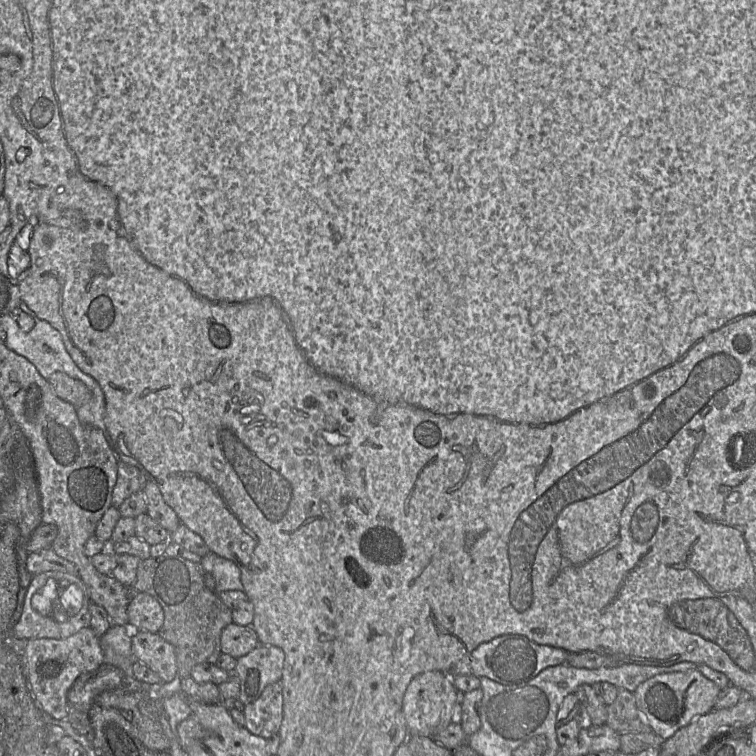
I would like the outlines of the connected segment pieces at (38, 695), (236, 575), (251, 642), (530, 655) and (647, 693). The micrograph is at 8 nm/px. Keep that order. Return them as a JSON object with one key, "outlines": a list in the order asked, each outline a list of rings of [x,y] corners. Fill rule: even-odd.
{"outlines":[[[[91,627],[61,639],[28,639],[24,651],[27,662],[28,682],[37,706],[52,718],[68,717],[67,693],[75,681],[85,673],[96,671],[104,664],[104,653],[98,637]]],[[[210,552],[201,559],[201,565],[214,578],[214,592],[218,595],[229,590],[244,591],[240,569],[233,561]]],[[[234,622],[227,625],[221,634],[221,651],[238,659],[260,644],[258,636],[250,626],[241,626]]],[[[505,634],[493,638],[488,642],[479,644],[472,652],[459,660],[449,672],[451,677],[457,675],[475,675],[479,677],[488,677],[505,685],[518,685],[537,676],[543,669],[566,663],[569,652],[549,645],[538,644],[526,636],[520,634]]],[[[695,669],[655,675],[641,683],[633,694],[652,732],[664,741],[697,717],[711,712],[720,691],[718,685]]]]}

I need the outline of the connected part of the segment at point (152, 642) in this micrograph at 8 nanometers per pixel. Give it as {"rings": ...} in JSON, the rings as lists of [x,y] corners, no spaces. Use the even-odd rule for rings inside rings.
{"rings":[[[133,630],[131,646],[134,658],[157,673],[163,682],[171,682],[178,675],[174,647],[159,633]]]}

